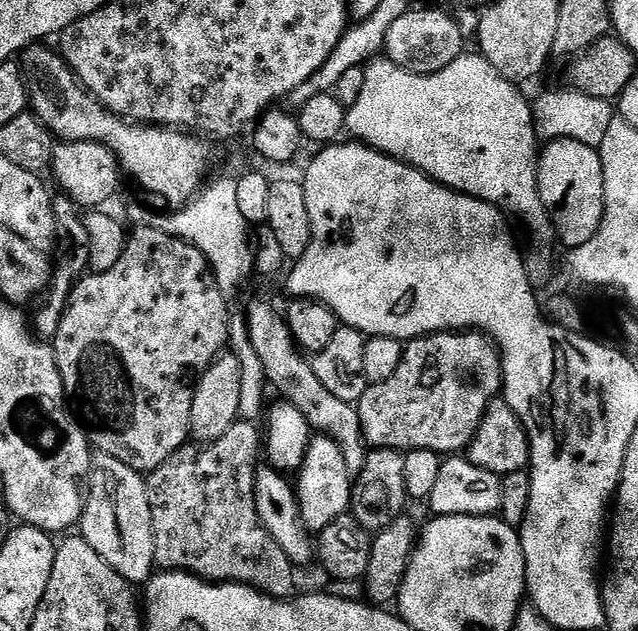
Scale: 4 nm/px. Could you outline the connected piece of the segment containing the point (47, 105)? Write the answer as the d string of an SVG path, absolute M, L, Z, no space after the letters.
M35 44L27 46L20 55L20 65L31 79L35 78L38 82L31 81L28 86L28 102L32 107L32 113L42 121L54 133L55 139L64 142L99 142L104 144L118 158L118 164L122 168L123 175L128 176L135 182L135 187L139 191L148 188L152 192L162 192L174 202L174 211L183 210L184 207L193 200L194 195L202 189L204 179L198 172L172 172L172 136L170 136L169 126L152 126L141 122L131 122L122 118L119 114L114 114L106 109L92 97L74 73L70 66L57 49L49 50L49 45Z

